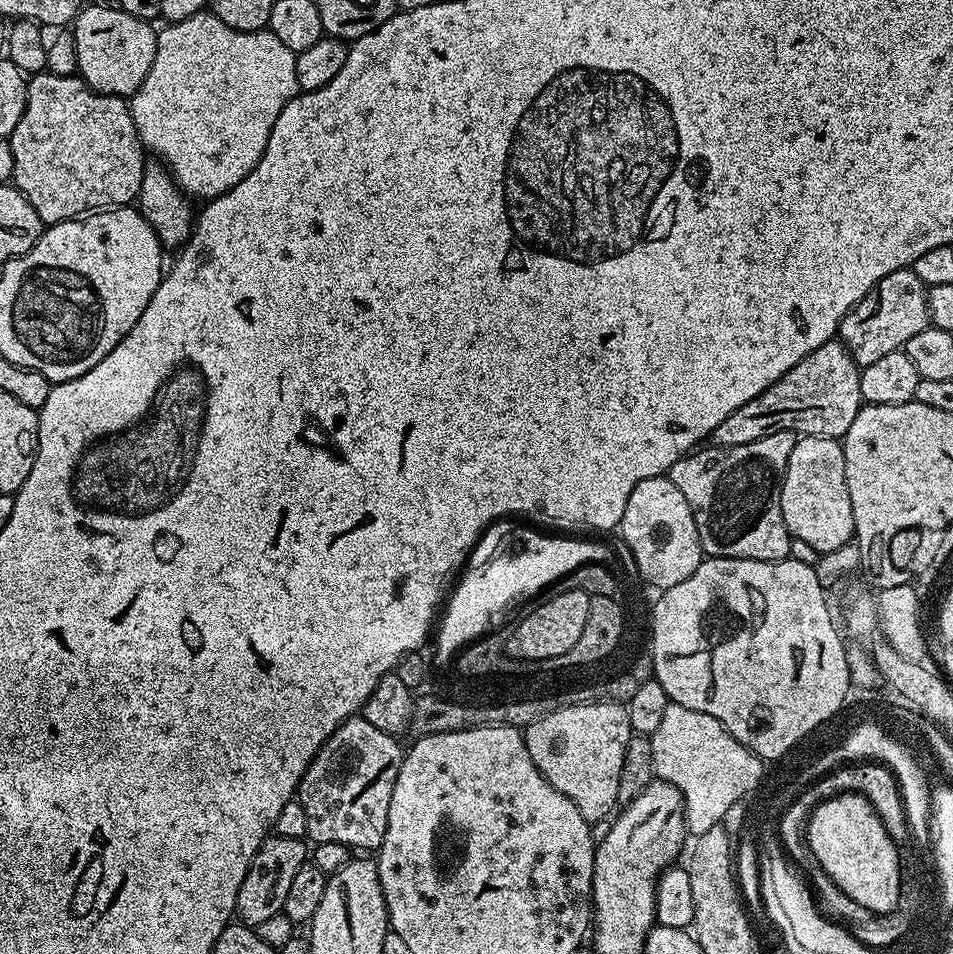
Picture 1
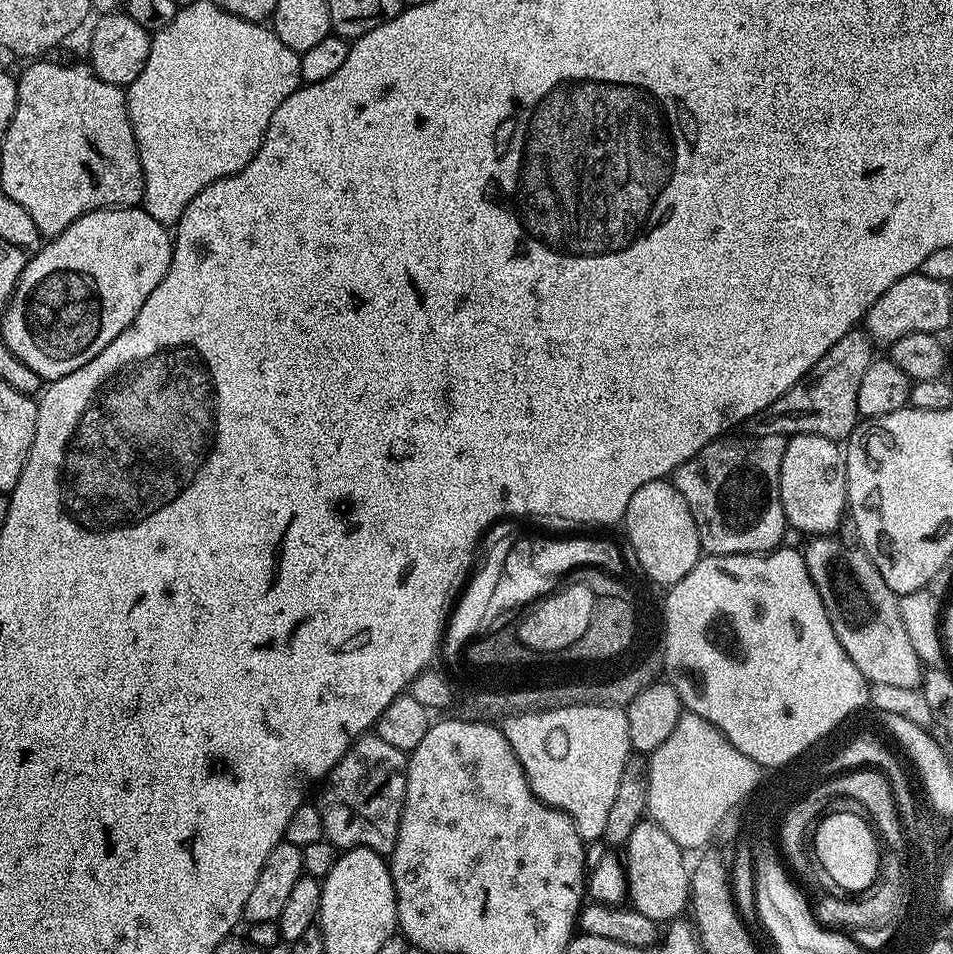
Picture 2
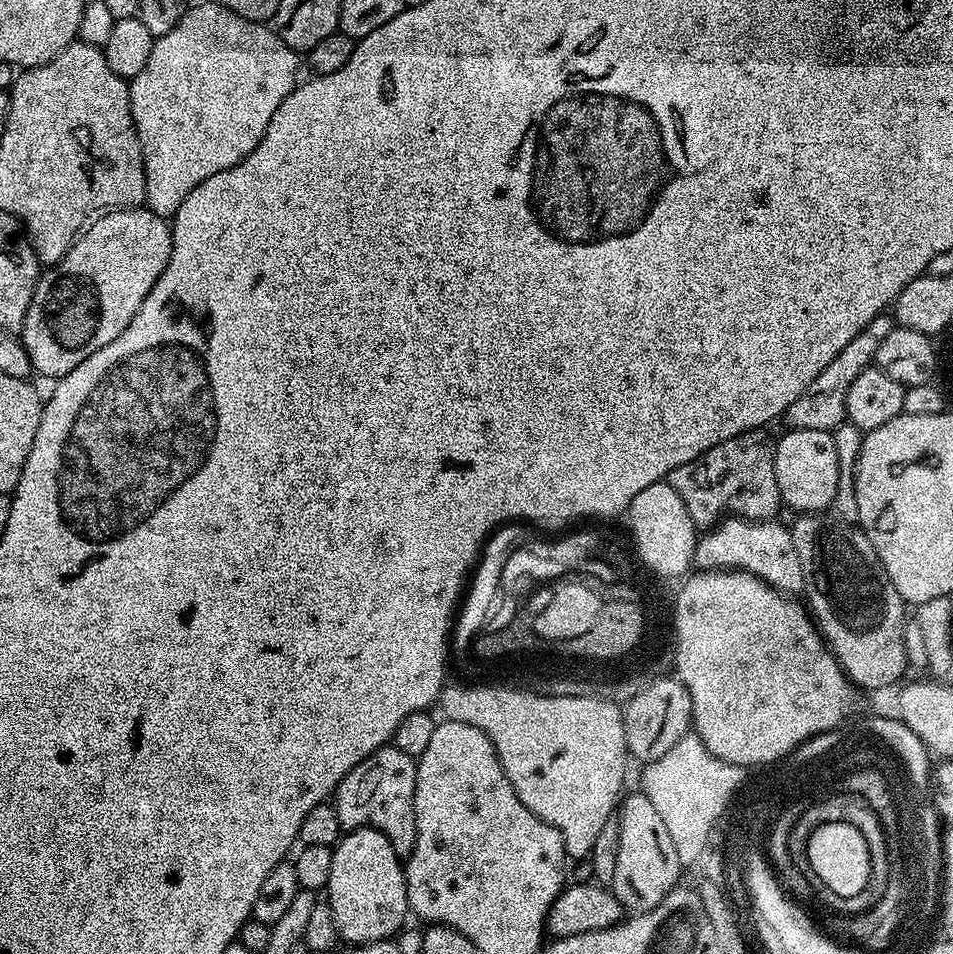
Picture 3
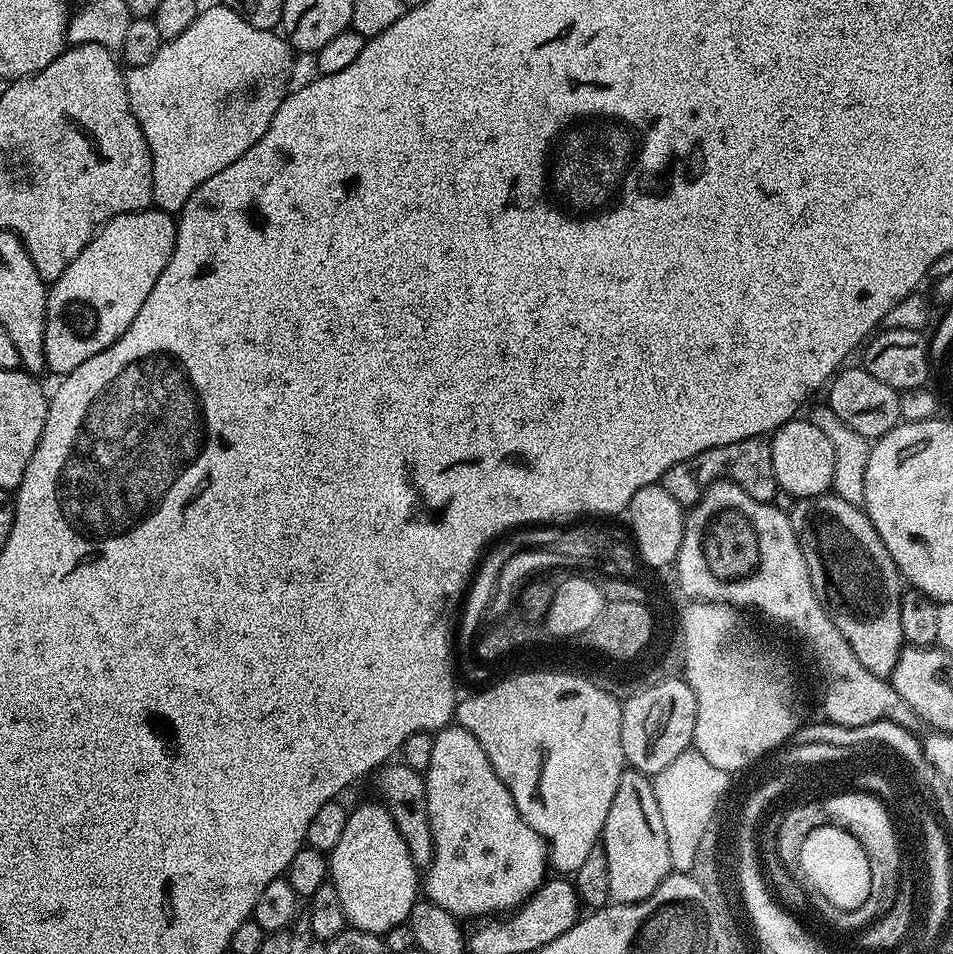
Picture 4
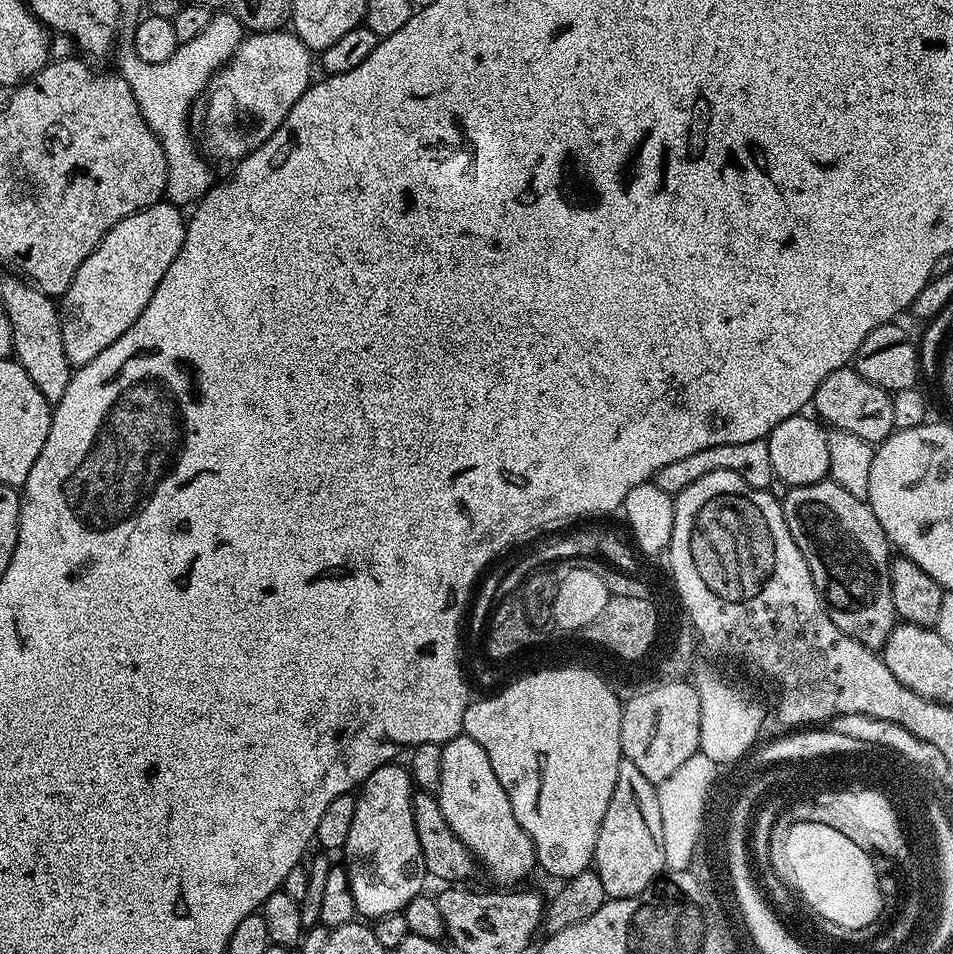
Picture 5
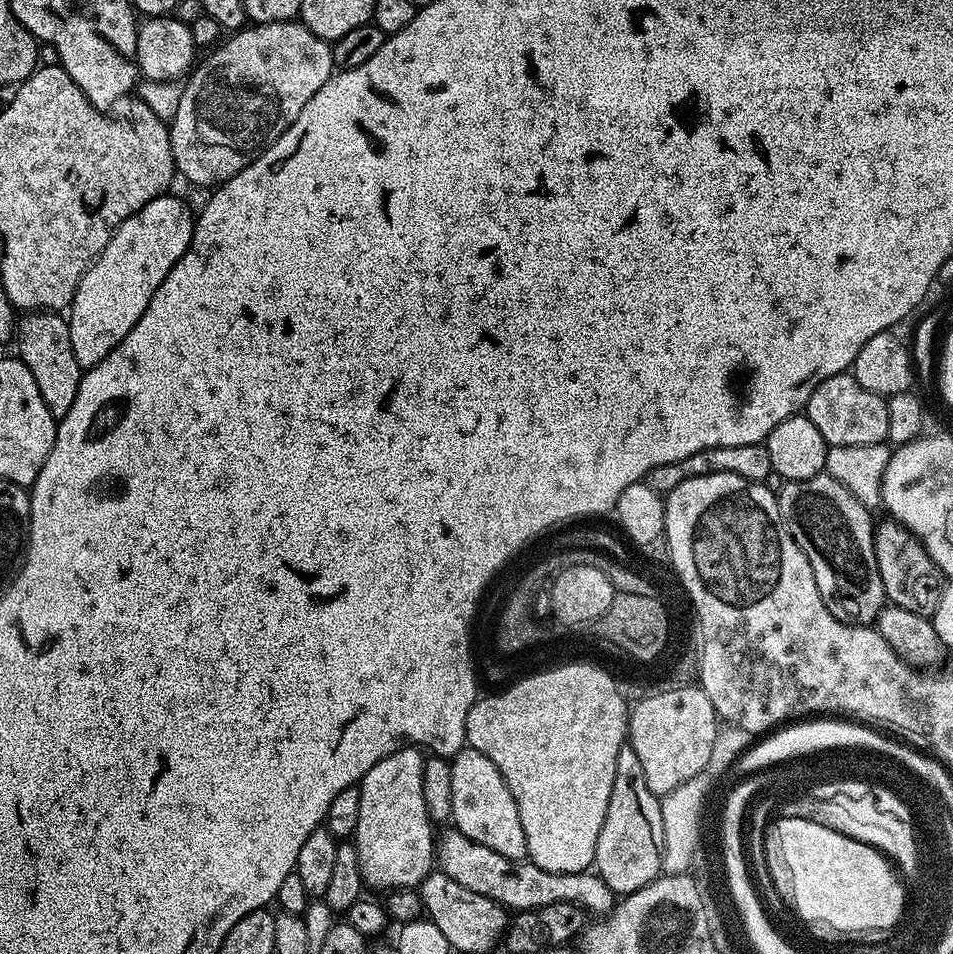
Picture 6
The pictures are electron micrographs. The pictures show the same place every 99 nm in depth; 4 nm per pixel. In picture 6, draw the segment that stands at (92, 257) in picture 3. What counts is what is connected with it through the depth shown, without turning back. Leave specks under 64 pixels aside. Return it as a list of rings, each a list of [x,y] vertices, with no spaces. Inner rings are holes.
[[[165,194],[154,198],[149,204],[142,206],[142,210],[126,218],[126,222],[122,222],[122,226],[114,230],[106,250],[102,250],[102,254],[86,270],[82,282],[78,282],[78,290],[67,309],[66,319],[70,330],[70,346],[74,346],[74,358],[78,358],[81,369],[87,370],[102,362],[102,358],[106,358],[106,354],[110,354],[110,350],[117,348],[122,338],[126,338],[126,334],[134,330],[138,318],[146,314],[146,306],[150,306],[154,290],[162,286],[166,274],[170,274],[178,258],[186,254],[192,241],[194,212],[172,195]]]

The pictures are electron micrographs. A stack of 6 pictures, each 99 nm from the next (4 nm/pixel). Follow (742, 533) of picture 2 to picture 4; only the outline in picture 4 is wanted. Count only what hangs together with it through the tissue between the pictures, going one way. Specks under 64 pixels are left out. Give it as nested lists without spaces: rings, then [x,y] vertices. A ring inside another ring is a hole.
[[[751,436],[742,438],[742,442],[730,442],[711,448],[708,452],[694,454],[694,458],[686,462],[678,462],[678,466],[670,466],[670,470],[666,470],[666,474],[658,482],[664,487],[666,494],[670,494],[670,498],[674,498],[681,508],[687,510],[698,503],[700,495],[718,480],[734,481],[742,486],[742,490],[746,490],[746,494],[750,494],[750,498],[775,501],[778,489],[774,478],[771,443],[759,436]]]

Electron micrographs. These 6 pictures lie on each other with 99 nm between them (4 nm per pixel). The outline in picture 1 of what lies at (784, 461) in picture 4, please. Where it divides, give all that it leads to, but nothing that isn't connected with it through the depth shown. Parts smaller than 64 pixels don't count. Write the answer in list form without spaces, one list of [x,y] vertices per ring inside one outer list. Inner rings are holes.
[[[800,436],[794,450],[790,450],[790,462],[782,482],[780,495],[782,518],[788,532],[816,554],[838,550],[854,540],[854,510],[850,506],[850,490],[846,486],[844,445],[840,440]]]

